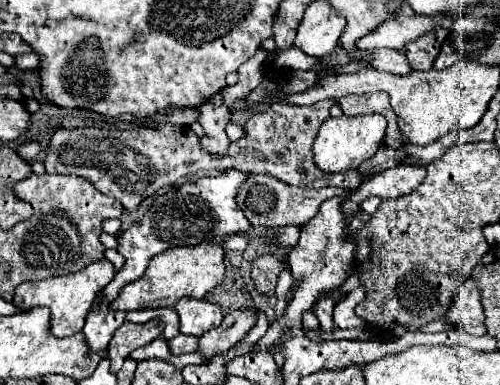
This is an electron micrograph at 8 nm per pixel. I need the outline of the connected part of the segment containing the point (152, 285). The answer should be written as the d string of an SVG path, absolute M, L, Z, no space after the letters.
M205 241L193 247L173 247L167 249L165 253L155 255L145 273L125 285L117 299L109 305L111 311L137 311L137 309L147 309L147 307L175 307L181 297L193 297L193 299L203 299L211 289L221 285L225 279L225 265L223 265L223 249L217 243Z

